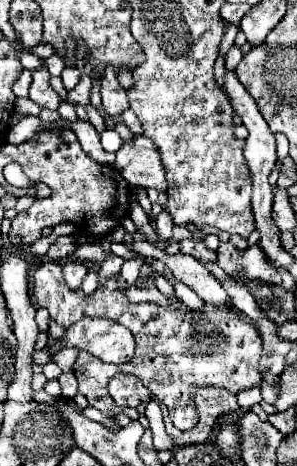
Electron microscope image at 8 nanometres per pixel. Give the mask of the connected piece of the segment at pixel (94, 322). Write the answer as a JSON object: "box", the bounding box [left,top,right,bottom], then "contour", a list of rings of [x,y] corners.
{"box":[48,317,134,363],"contour":[[[84,317],[72,325],[64,339],[54,341],[48,353],[54,355],[64,347],[76,347],[102,359],[104,363],[128,363],[134,355],[134,337],[120,323],[106,317]]]}

